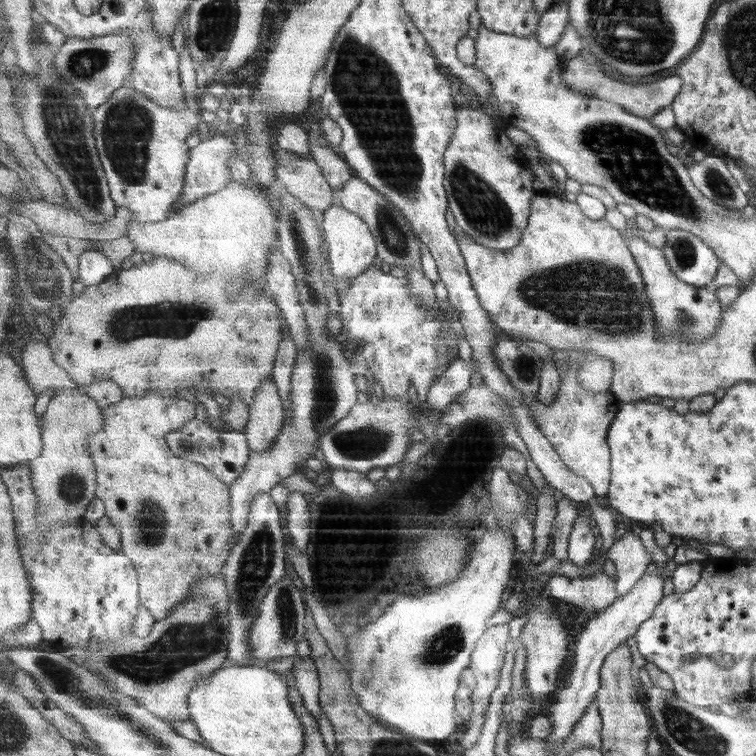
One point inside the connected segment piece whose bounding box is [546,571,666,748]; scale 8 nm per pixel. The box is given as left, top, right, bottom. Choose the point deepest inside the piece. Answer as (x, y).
(606, 630)

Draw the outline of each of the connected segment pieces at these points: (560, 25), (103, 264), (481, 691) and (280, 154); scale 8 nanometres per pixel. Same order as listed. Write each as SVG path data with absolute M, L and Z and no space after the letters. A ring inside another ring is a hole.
M563 1L553 5L548 12L541 16L539 29L537 29L535 36L541 44L553 47L555 44L559 44L561 36L568 28L570 28L569 3Z
M89 249L80 258L80 281L87 286L97 286L105 282L118 270L110 258L99 250Z
M507 623L489 625L482 638L477 642L477 646L472 654L472 663L470 664L476 681L472 691L472 701L474 702L473 714L469 722L465 725L465 728L463 728L463 730L469 730L465 736L461 736L463 738L461 740L461 746L463 748L473 748L482 735L486 710L490 706L491 696L493 696L493 693L497 690L497 686L499 686L499 676L501 676L501 670L505 666L505 654L509 652L507 648L511 648L511 644L515 648L511 639L511 632L509 632L509 624Z
M275 144L274 156L276 158L276 178L280 179L288 192L294 194L305 206L325 212L337 203L335 190L323 176L319 167L310 158L301 158L297 153L288 151Z

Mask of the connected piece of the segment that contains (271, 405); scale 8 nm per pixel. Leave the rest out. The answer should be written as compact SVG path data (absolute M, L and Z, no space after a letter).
M271 376L263 381L261 389L257 391L255 403L250 406L249 423L245 427L250 449L263 454L274 446L283 431L285 417L279 388Z

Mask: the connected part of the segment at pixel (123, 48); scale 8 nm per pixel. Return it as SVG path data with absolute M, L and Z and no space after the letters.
M125 31L88 39L69 37L55 56L57 70L80 92L89 110L94 110L107 103L122 86L129 84L137 47L136 42Z

